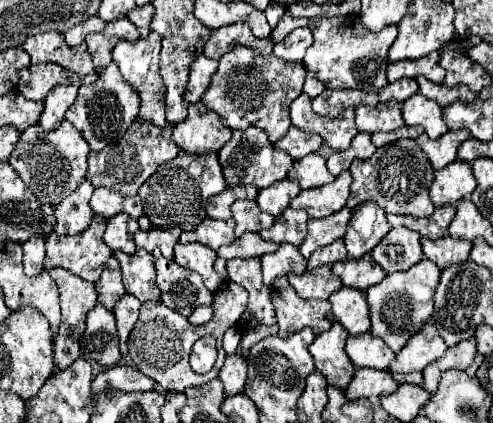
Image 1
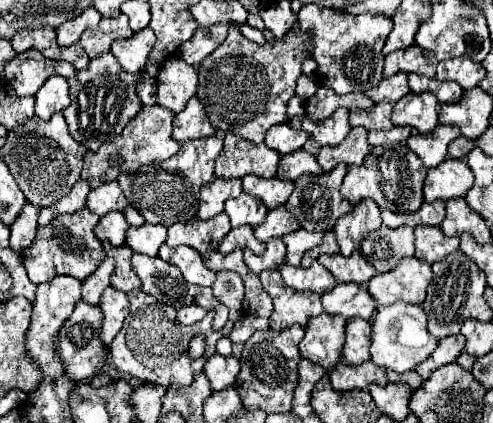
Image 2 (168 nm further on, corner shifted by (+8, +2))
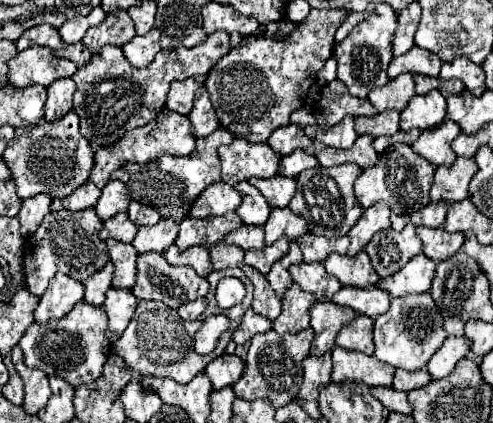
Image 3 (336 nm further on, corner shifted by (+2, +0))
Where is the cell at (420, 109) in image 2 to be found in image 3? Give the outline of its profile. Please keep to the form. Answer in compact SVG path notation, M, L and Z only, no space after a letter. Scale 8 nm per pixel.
M440 89L426 95L414 95L406 109L400 113L400 129L432 129L446 119L446 97Z

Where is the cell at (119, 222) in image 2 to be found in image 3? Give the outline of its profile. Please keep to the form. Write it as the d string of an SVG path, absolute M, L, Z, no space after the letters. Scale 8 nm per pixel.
M118 213L118 217L110 217L110 221L104 221L104 227L100 229L100 239L118 239L124 243L132 243L138 227L130 221L128 213Z

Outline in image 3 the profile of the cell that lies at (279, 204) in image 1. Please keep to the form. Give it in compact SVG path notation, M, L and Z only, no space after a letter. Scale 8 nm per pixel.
M270 177L270 179L248 179L250 185L254 185L272 207L286 207L296 191L296 181L292 177Z

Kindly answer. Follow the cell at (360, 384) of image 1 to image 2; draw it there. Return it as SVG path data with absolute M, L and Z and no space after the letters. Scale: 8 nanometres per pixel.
M366 361L362 365L338 365L330 373L330 383L336 391L352 391L352 389L366 389L368 385L386 385L386 371L384 367L374 365L372 361Z

